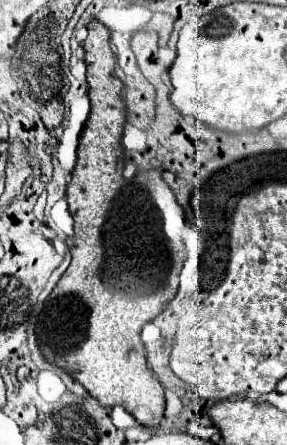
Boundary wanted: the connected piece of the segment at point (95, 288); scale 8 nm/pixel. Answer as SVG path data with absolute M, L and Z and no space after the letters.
M92 20L88 24L84 50L88 64L86 76L90 84L88 96L92 110L80 134L78 160L66 190L68 210L74 218L74 236L66 240L66 246L72 254L72 262L68 270L62 274L52 294L48 296L42 312L42 322L36 326L36 334L40 340L42 354L52 364L68 370L102 406L120 404L140 424L156 428L164 416L164 388L146 364L146 350L138 334L138 302L146 302L148 294L158 292L166 286L170 258L164 246L162 216L152 200L154 186L150 186L150 174L142 174L142 184L138 184L138 176L132 180L126 180L122 176L124 160L120 154L124 154L124 148L120 144L120 138L124 134L126 124L126 104L122 100L124 84L114 74L116 58L110 48L110 30L102 22Z

